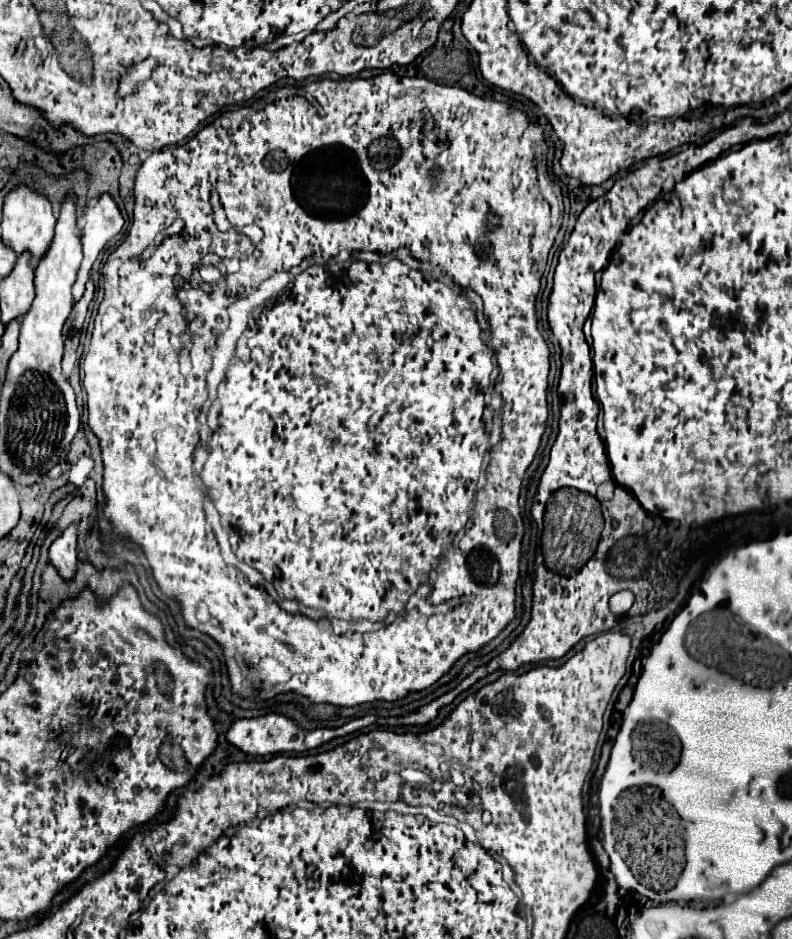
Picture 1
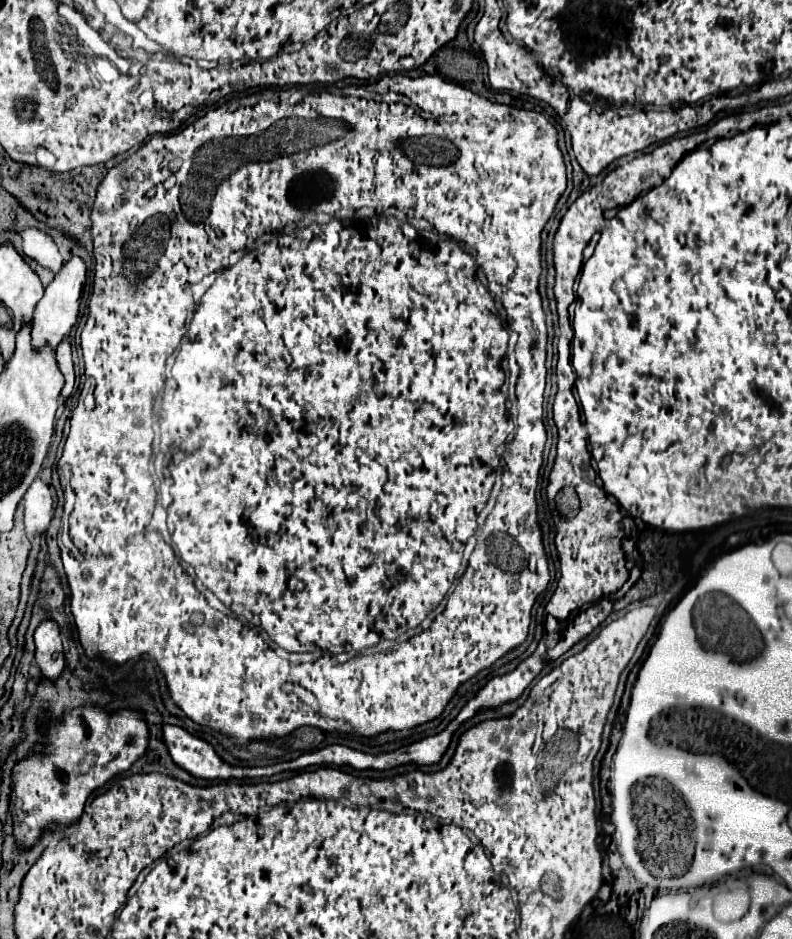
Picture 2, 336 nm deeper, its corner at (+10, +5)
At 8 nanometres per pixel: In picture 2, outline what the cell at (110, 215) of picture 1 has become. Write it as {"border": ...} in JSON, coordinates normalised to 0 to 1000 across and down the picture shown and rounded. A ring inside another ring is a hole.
{"border":[[[91,274],[76,286],[76,291],[68,295],[68,299],[58,306],[56,316],[45,325],[43,340],[40,340],[40,370],[43,372],[53,372],[58,367],[63,372],[71,372],[88,357],[88,353],[91,353],[91,348],[96,346],[96,340],[98,340],[98,331],[101,331],[101,310],[104,310],[106,297],[109,297],[106,278],[101,274]]]}

